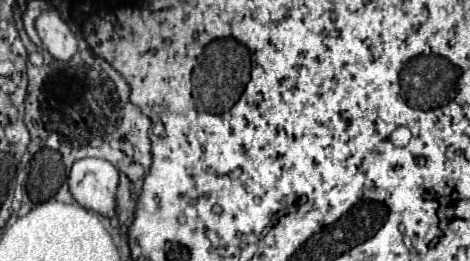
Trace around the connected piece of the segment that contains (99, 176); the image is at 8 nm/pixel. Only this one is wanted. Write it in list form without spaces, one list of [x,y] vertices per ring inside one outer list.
[[[79,159],[69,171],[69,191],[79,205],[113,217],[119,171],[105,159]]]

